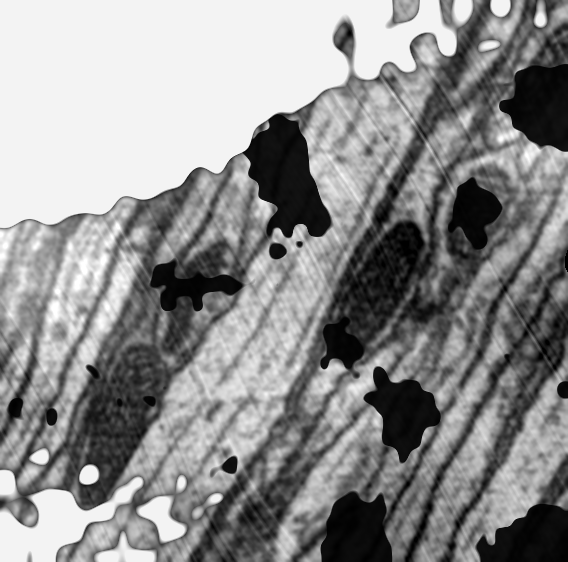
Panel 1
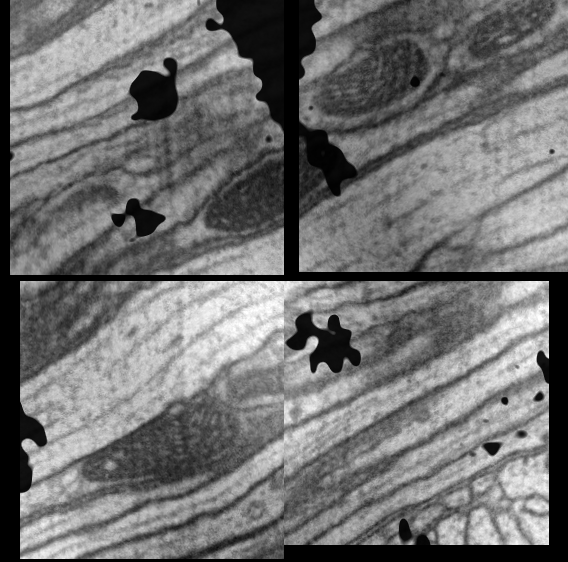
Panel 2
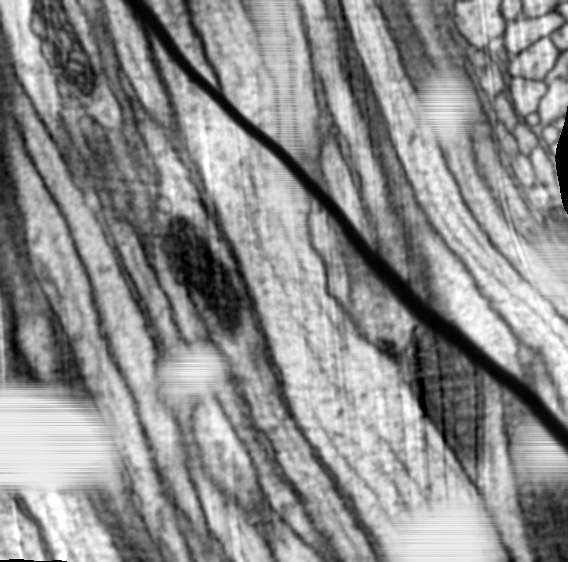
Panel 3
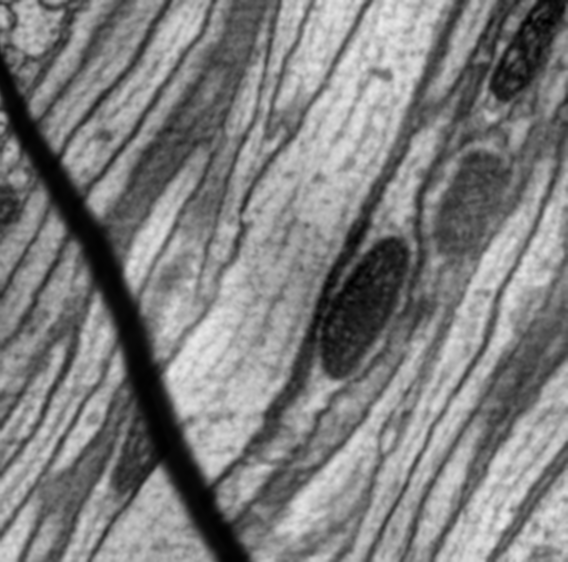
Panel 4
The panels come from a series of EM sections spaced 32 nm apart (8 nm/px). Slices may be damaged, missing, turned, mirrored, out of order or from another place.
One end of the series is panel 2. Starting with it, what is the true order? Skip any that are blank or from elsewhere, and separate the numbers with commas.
2, 1, 4, 3

